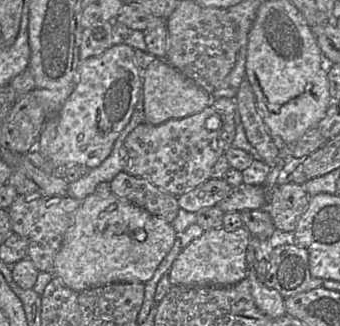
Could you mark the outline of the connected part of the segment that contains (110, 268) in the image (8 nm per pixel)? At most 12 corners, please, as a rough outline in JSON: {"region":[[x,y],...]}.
{"region":[[112,193],[80,202],[53,274],[77,293],[146,283],[172,224]]}

